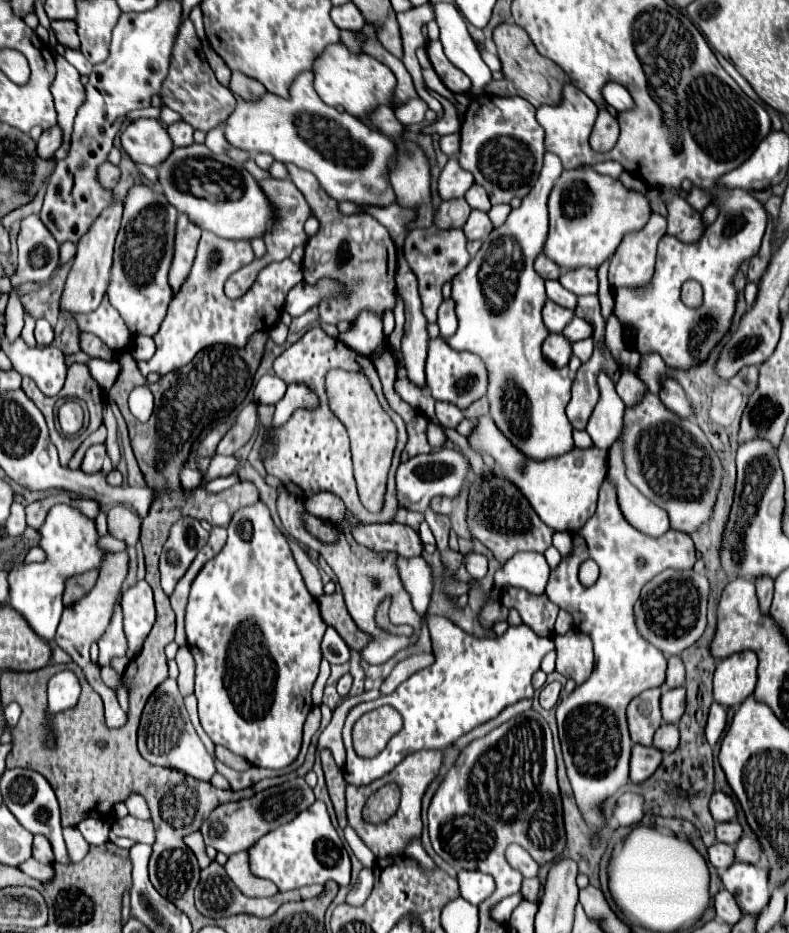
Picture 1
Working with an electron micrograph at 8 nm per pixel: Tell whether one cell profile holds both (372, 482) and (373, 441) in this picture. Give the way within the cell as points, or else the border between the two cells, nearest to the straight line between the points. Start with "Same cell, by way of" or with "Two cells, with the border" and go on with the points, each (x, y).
Same cell, by way of (371, 462)

